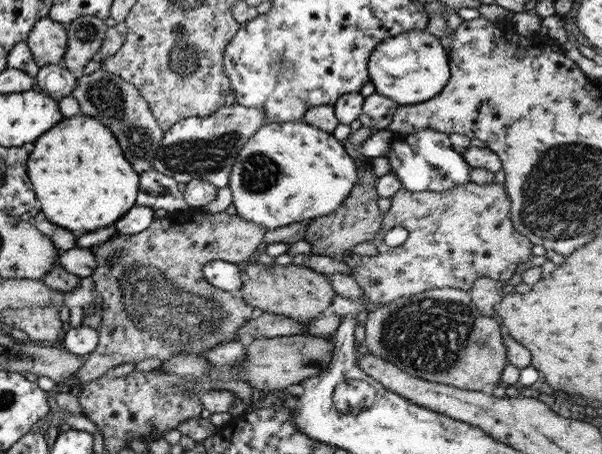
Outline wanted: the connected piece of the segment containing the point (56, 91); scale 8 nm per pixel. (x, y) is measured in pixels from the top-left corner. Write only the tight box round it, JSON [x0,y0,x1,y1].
[33,63,75,102]

